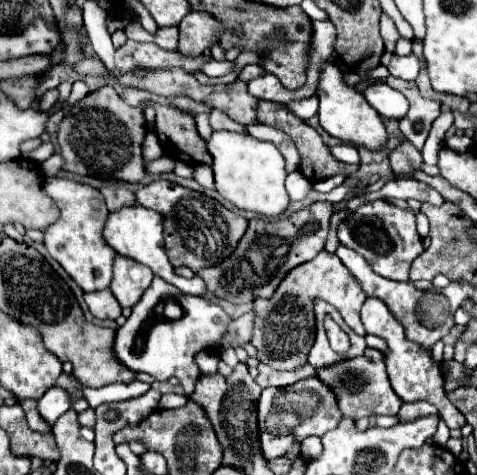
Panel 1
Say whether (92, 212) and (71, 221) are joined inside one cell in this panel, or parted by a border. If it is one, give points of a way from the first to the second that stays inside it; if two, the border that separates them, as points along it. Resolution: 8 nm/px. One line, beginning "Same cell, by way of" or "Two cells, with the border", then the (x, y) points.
Same cell, by way of (82, 211)

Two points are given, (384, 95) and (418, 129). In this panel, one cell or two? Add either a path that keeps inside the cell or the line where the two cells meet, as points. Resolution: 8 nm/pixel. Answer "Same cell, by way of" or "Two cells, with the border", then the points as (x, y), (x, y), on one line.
Two cells, with the border (385, 81), (391, 88), (403, 94), (409, 103), (407, 115), (404, 115), (404, 118), (398, 121)

